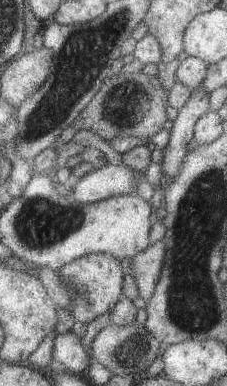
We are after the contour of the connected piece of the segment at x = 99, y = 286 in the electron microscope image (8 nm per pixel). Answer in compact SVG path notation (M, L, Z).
M90 254L85 258L65 265L59 274L68 291L74 296L75 308L70 312L76 321L92 323L94 319L102 317L104 313L113 311L125 296L125 279L121 259L112 254Z

